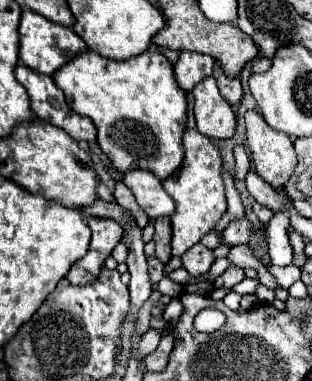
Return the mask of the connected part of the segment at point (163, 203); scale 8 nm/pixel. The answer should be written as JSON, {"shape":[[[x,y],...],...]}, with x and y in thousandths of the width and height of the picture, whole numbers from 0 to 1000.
{"shape":[[[407,449],[394,480],[426,501],[446,543],[478,575],[548,570],[561,559],[561,528],[529,507],[516,475],[478,449]]]}

